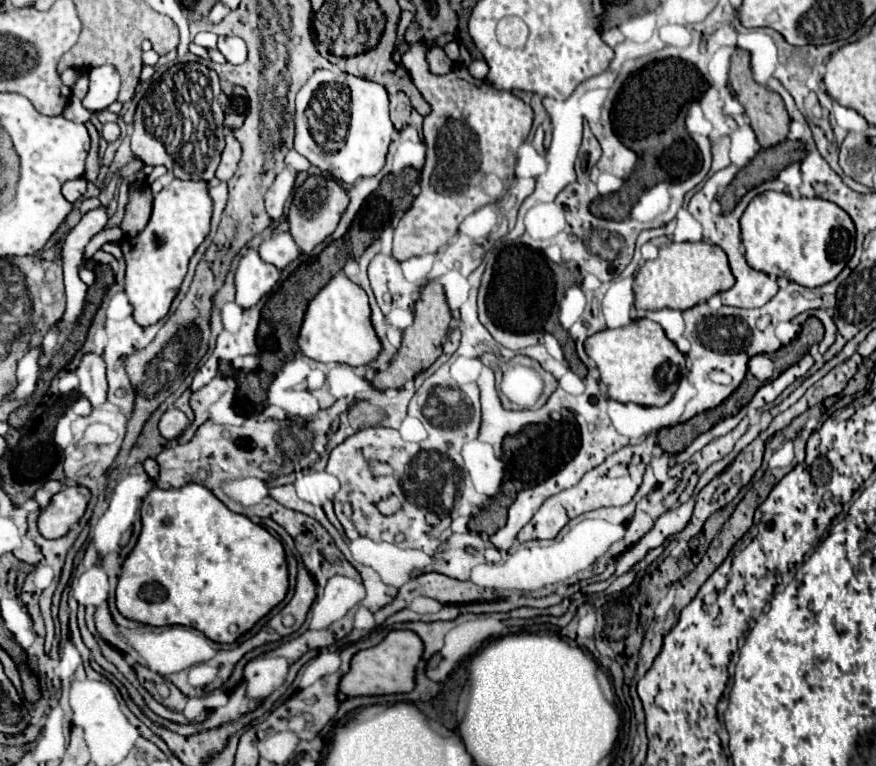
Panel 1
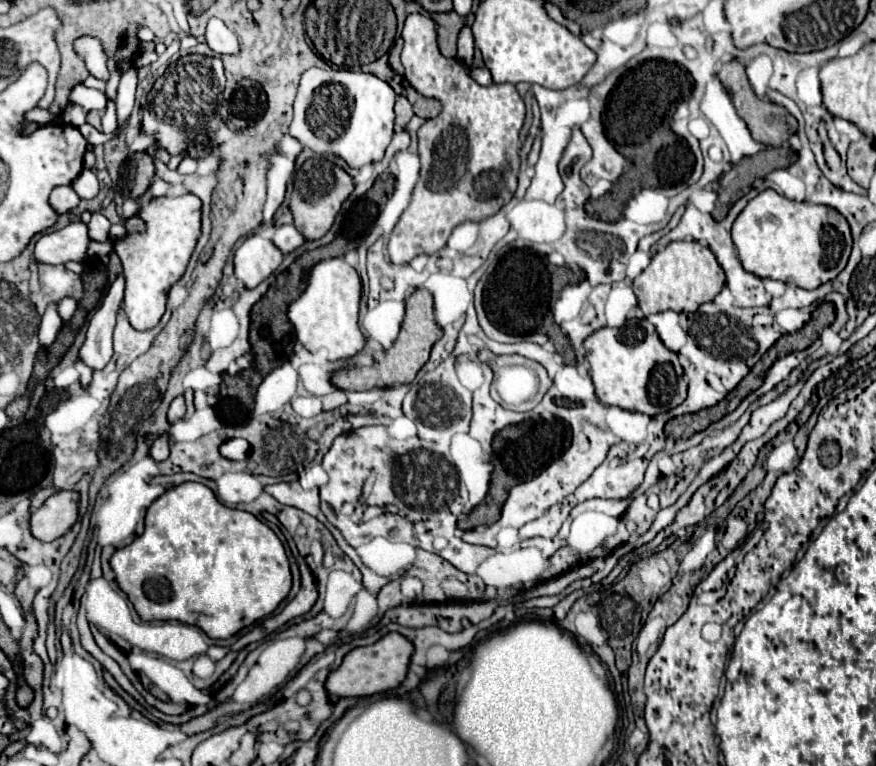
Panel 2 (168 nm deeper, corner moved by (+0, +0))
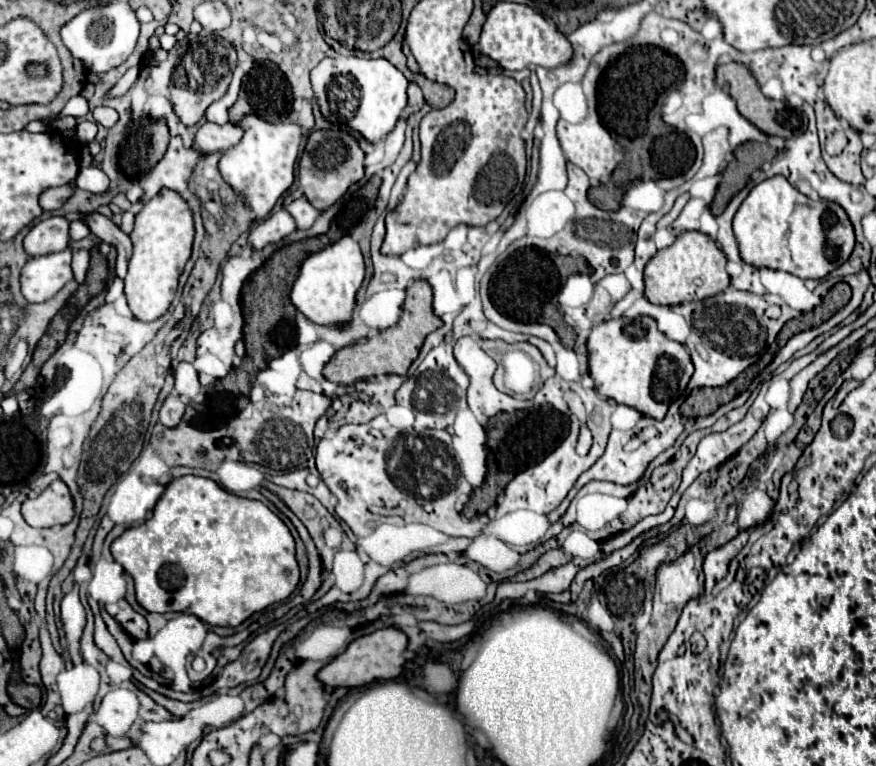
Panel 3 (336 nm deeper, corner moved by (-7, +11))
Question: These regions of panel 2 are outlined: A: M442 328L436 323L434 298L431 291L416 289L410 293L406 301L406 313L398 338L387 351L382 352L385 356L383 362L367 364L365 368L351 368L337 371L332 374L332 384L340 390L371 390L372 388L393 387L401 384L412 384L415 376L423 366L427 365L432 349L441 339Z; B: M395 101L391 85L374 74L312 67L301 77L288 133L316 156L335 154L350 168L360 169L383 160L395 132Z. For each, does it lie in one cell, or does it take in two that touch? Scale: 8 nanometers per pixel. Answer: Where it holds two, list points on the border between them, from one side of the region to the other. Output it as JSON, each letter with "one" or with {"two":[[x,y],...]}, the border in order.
{"A":"one","B":"one"}

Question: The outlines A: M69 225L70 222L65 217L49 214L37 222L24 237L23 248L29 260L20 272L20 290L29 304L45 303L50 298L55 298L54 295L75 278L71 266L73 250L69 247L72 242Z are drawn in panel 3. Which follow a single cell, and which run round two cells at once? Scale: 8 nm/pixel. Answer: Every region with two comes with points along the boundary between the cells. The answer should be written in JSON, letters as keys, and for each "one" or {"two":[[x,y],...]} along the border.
{"A":{"two":[[68,247],[49,252],[46,255],[31,256],[29,258]]}}

